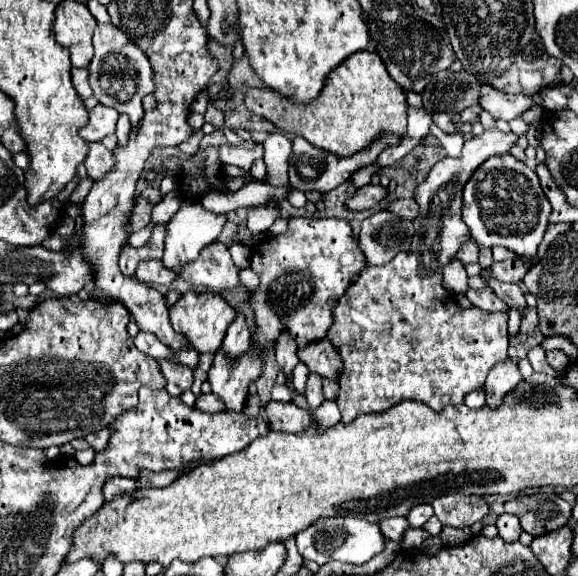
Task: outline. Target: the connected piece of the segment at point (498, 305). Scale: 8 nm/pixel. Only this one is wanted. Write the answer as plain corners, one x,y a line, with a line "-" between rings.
485,287
485,289
481,289
481,291
475,291
475,289
469,289
467,293
467,299
477,307
477,309
483,309
483,311
507,311
509,307
489,289
489,287

